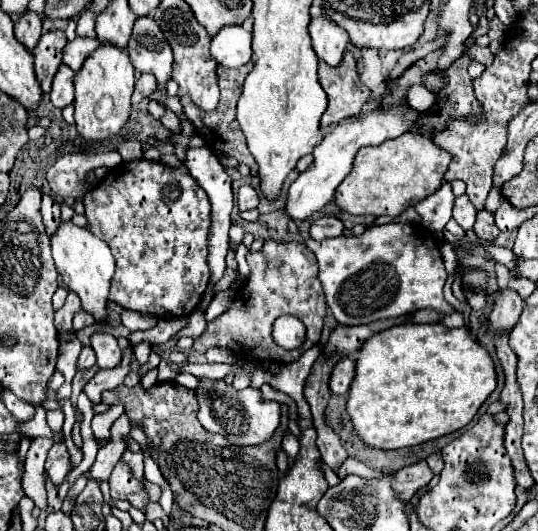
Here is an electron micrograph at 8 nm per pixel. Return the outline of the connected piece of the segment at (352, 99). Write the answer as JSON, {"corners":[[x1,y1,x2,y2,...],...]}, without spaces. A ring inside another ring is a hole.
{"corners":[[347,51,339,67,319,63,319,83,329,97,329,107,321,117,321,127,339,123,341,119,361,113,363,105,371,99,371,91,359,83,357,59]]}

